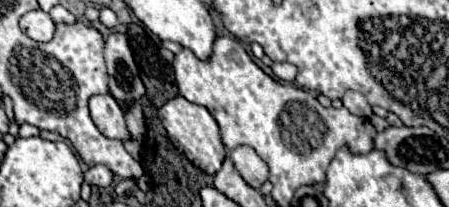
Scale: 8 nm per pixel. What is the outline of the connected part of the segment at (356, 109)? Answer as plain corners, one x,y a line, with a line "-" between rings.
347,91
341,101
353,115
359,115
359,117
365,117
365,119
369,119
373,115
371,105
367,103
367,99
357,91

